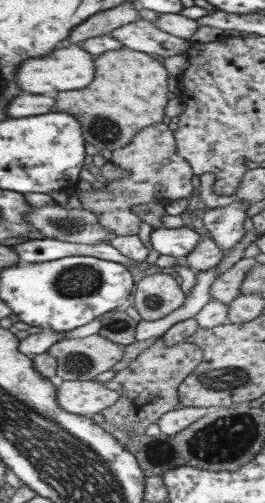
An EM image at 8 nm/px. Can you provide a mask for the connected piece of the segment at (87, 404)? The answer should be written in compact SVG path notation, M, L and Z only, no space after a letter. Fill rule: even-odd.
M63 381L55 389L57 405L70 414L91 415L112 406L119 394L96 381Z

